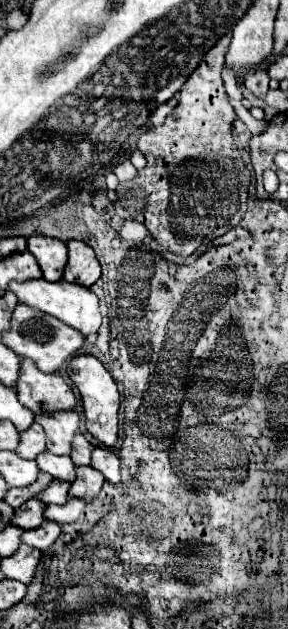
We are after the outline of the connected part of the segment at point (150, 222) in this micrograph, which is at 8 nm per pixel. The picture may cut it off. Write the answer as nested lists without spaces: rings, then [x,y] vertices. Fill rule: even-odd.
[[[224,35],[206,53],[200,67],[184,83],[180,91],[180,103],[166,117],[166,121],[160,127],[148,127],[142,131],[138,139],[138,149],[144,153],[148,165],[138,171],[132,181],[120,183],[114,197],[114,209],[118,215],[126,215],[132,221],[140,221],[162,247],[180,257],[190,257],[202,243],[208,245],[212,239],[234,229],[248,211],[252,177],[232,139],[232,123],[236,119],[236,113],[228,101],[224,81],[220,77],[228,43],[230,35]]]

